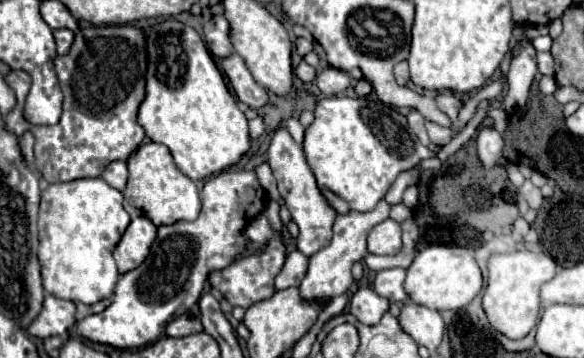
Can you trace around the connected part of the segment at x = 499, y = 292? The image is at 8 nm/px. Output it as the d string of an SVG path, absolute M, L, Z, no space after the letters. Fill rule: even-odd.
M515 251L505 255L493 255L489 259L489 279L483 295L483 309L491 327L501 331L509 339L523 339L537 325L539 319L539 289L543 283L555 277L555 271L557 265L547 253Z

